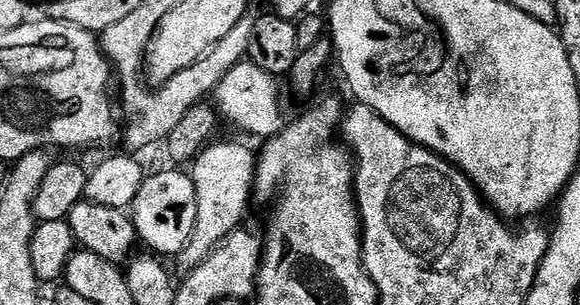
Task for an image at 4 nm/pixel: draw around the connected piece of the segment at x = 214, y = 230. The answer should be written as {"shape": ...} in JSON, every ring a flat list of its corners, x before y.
{"shape":[[215,142,204,148,190,165,189,175,197,190,197,222,189,242,177,257,177,263,183,270,193,269,205,262,213,249,244,223,247,203,253,200,256,159,256,153,250,152,243,144]]}

